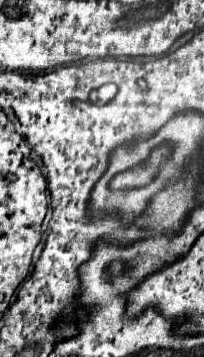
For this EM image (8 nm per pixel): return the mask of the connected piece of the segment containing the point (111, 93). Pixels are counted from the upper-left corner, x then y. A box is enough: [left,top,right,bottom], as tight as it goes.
[90,83,117,105]

